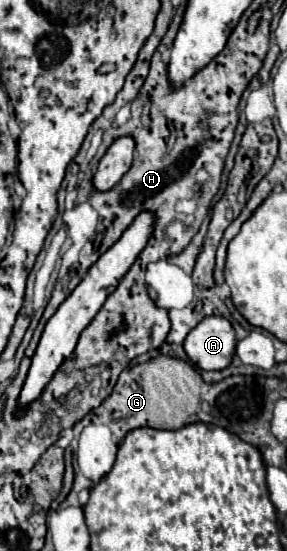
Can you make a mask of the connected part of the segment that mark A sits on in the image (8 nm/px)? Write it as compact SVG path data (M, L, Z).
M204 317L184 339L188 359L206 371L218 371L230 365L234 357L236 333L224 317Z

